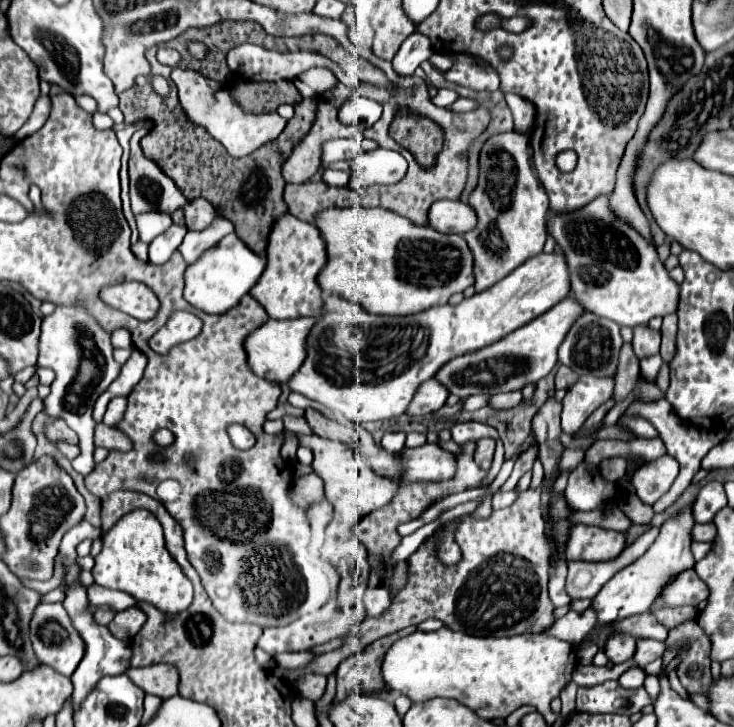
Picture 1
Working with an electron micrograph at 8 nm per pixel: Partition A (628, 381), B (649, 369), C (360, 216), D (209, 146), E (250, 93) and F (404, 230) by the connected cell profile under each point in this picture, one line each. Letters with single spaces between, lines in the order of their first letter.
A
B
C F
D
E

